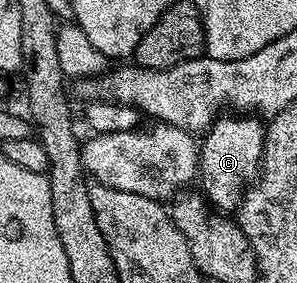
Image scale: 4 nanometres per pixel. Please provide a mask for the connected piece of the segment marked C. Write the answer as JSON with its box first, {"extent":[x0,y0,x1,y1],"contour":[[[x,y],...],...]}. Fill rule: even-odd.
{"extent":[198,114,266,214],"contour":[[[223,114],[214,121],[212,127],[205,133],[198,154],[198,176],[202,180],[201,195],[206,197],[206,203],[211,209],[222,214],[230,214],[242,202],[246,189],[258,179],[262,166],[262,151],[266,137],[266,124],[254,114]]]}

